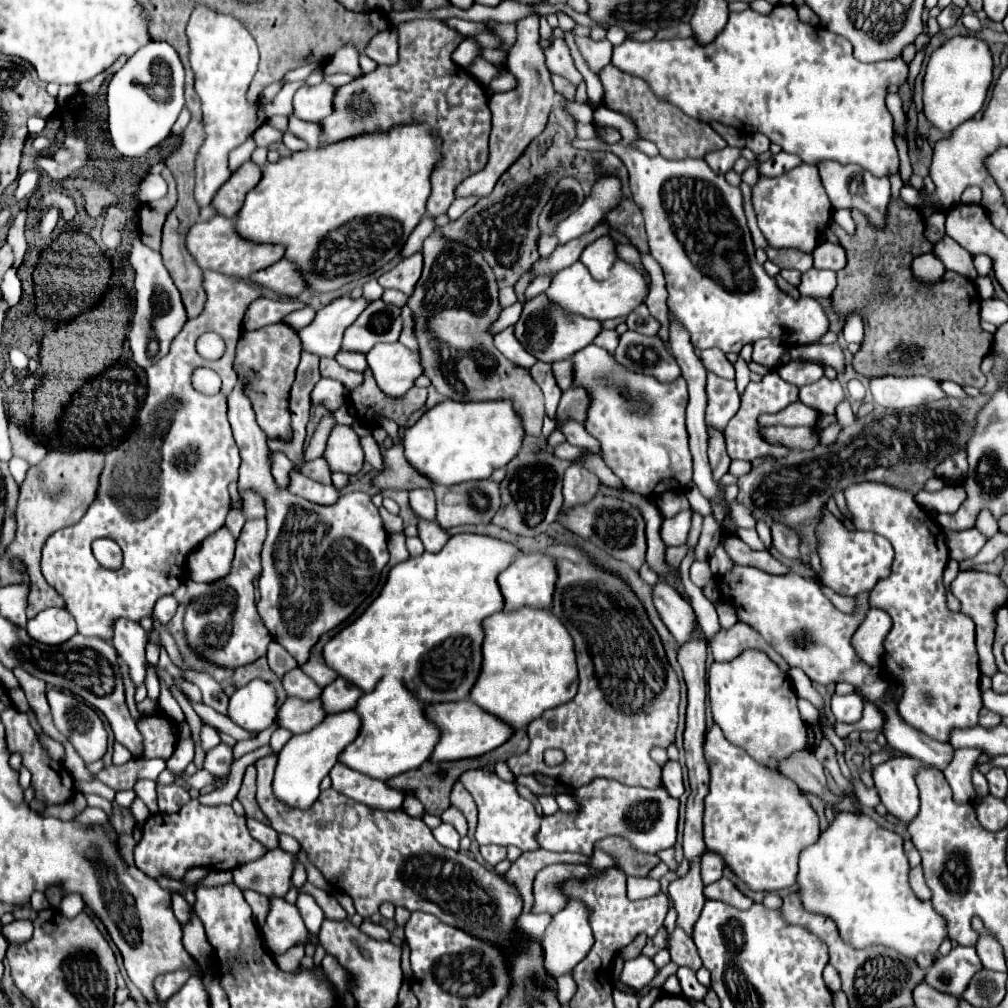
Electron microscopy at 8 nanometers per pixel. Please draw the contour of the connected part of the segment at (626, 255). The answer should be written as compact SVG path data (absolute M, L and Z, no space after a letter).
M616 240L616 254L618 254L618 258L626 260L628 264L634 264L634 266L642 264L640 262L640 254L638 254L638 250L632 244L622 244L622 242Z

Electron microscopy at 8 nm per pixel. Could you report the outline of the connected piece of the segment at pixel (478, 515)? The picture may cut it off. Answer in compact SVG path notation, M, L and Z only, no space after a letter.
M492 480L434 486L434 492L436 520L444 530L462 524L488 524L500 508L500 490Z

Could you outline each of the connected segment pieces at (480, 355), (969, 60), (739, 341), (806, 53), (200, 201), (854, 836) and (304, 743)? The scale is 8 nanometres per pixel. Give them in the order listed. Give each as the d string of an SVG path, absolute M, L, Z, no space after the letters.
M430 234L424 240L422 254L422 278L416 284L408 306L416 320L414 334L424 362L424 374L432 380L432 386L450 400L478 402L510 398L524 420L526 434L538 436L544 418L544 394L532 380L528 368L512 364L502 352L498 352L494 336L490 334L492 322L496 322L502 312L498 302L498 282L492 268L480 252L456 244L456 240L448 240L446 236Z
M974 36L950 38L934 50L924 76L924 116L940 132L952 132L982 108L992 82L992 56L986 42Z
M600 106L600 108L596 108L596 112L594 112L594 120L596 120L600 126L612 126L612 128L616 128L616 130L622 134L622 140L620 140L618 144L612 144L612 146L610 146L610 144L598 144L596 148L592 146L592 148L588 148L588 150L606 150L606 152L612 152L612 154L616 154L616 156L624 162L624 166L628 168L632 198L634 198L634 202L638 204L638 208L642 210L642 216L644 216L644 220L646 220L646 234L648 234L650 254L652 254L652 258L662 266L664 276L666 276L666 288L668 288L668 294L670 294L670 296L668 296L668 308L670 308L674 320L680 320L680 324L684 324L684 328L690 332L692 346L696 346L696 348L700 348L700 350L706 350L706 348L720 348L720 350L726 352L726 354L728 354L728 352L736 352L736 354L738 354L744 344L756 342L756 340L760 340L760 338L778 338L778 340L782 340L786 346L798 346L798 344L812 344L812 342L816 342L820 336L824 336L824 334L828 332L828 318L826 318L826 312L824 312L824 308L822 308L814 298L806 298L806 296L802 296L800 300L790 298L788 294L784 294L784 292L776 286L776 280L770 278L770 276L766 274L766 270L756 262L752 236L750 236L750 230L748 230L748 226L746 226L746 216L744 216L744 208L742 208L742 192L740 192L740 188L730 186L730 184L724 180L724 176L712 172L710 166L708 166L704 160L692 160L692 158L688 158L688 160L680 160L680 162L678 162L678 160L666 160L666 158L662 158L662 156L650 158L650 156L646 156L644 152L636 150L632 144L634 144L636 140L640 140L640 134L638 134L638 128L636 128L634 120L630 120L630 116L626 116L626 114L618 114L616 110L610 110L610 108Z
M776 6L768 16L756 14L750 8L738 14L732 12L726 28L706 46L698 44L692 36L684 40L624 40L614 48L612 64L622 72L644 78L656 96L696 120L718 120L726 126L734 124L734 128L746 134L772 130L764 132L770 142L780 144L784 152L798 154L806 164L818 164L820 160L860 164L874 176L888 176L890 170L898 170L898 152L892 140L894 122L884 98L888 86L906 82L908 66L902 58L876 64L858 62L852 56L852 44L848 44L848 40L826 28L800 22L792 6Z
M196 4L188 28L190 40L190 64L196 74L196 92L202 100L206 142L196 158L196 186L194 200L202 208L212 202L220 186L230 178L228 154L240 146L250 132L264 122L264 108L246 98L246 90L256 74L258 48L246 28L228 14L220 14L206 4Z
M840 812L826 832L818 838L816 844L806 848L800 854L800 872L798 872L798 890L806 910L830 916L840 936L852 948L864 948L870 944L890 946L904 956L914 958L920 952L938 952L938 946L946 938L946 922L934 912L930 902L916 900L914 892L908 886L910 864L902 850L902 838L890 830L880 828L868 814Z
M346 710L326 716L322 724L312 728L306 734L292 736L290 742L278 754L278 766L274 774L274 794L282 802L294 808L310 808L320 794L320 780L328 776L332 766L338 762L340 752L356 738L360 732L360 716L356 710Z

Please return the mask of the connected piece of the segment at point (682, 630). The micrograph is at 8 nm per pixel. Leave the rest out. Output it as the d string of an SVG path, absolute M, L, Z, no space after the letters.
M658 582L654 586L654 604L664 624L680 644L686 644L696 636L696 630L698 630L696 614L692 606L672 586Z

